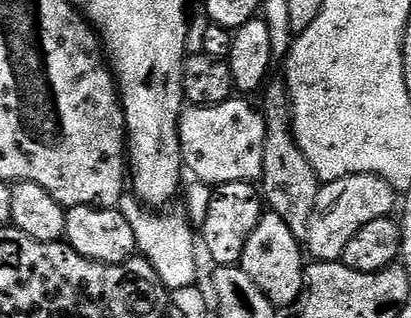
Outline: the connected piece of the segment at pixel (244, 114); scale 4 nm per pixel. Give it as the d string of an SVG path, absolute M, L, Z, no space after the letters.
M240 96L227 98L222 104L217 106L194 106L189 105L184 113L180 116L180 154L184 158L183 169L188 170L200 182L205 182L208 188L215 188L222 184L238 184L239 182L259 183L262 176L262 148L264 147L264 116L259 109L256 110L251 106L251 101L245 100Z

